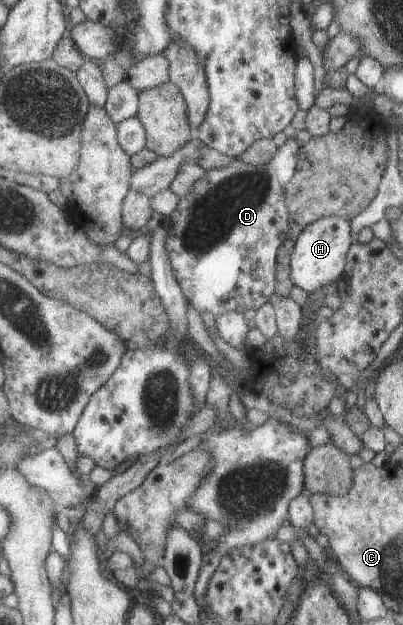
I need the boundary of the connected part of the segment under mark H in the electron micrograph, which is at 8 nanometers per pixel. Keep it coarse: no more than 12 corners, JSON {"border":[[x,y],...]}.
{"border":[[350,221],[305,225],[290,254],[290,279],[314,293],[343,274]]}

